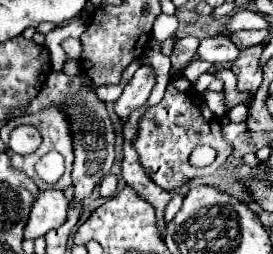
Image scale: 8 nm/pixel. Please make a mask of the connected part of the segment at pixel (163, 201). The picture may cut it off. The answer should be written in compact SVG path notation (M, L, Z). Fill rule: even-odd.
M125 141L123 145L123 163L121 163L121 175L125 179L125 183L135 189L145 201L149 201L155 211L157 211L157 223L159 223L159 229L165 229L164 212L167 203L171 201L171 193L169 191L163 191L161 187L157 187L149 177L147 173L143 171L143 167L139 165L137 161L137 153L133 149L133 145L129 141Z

